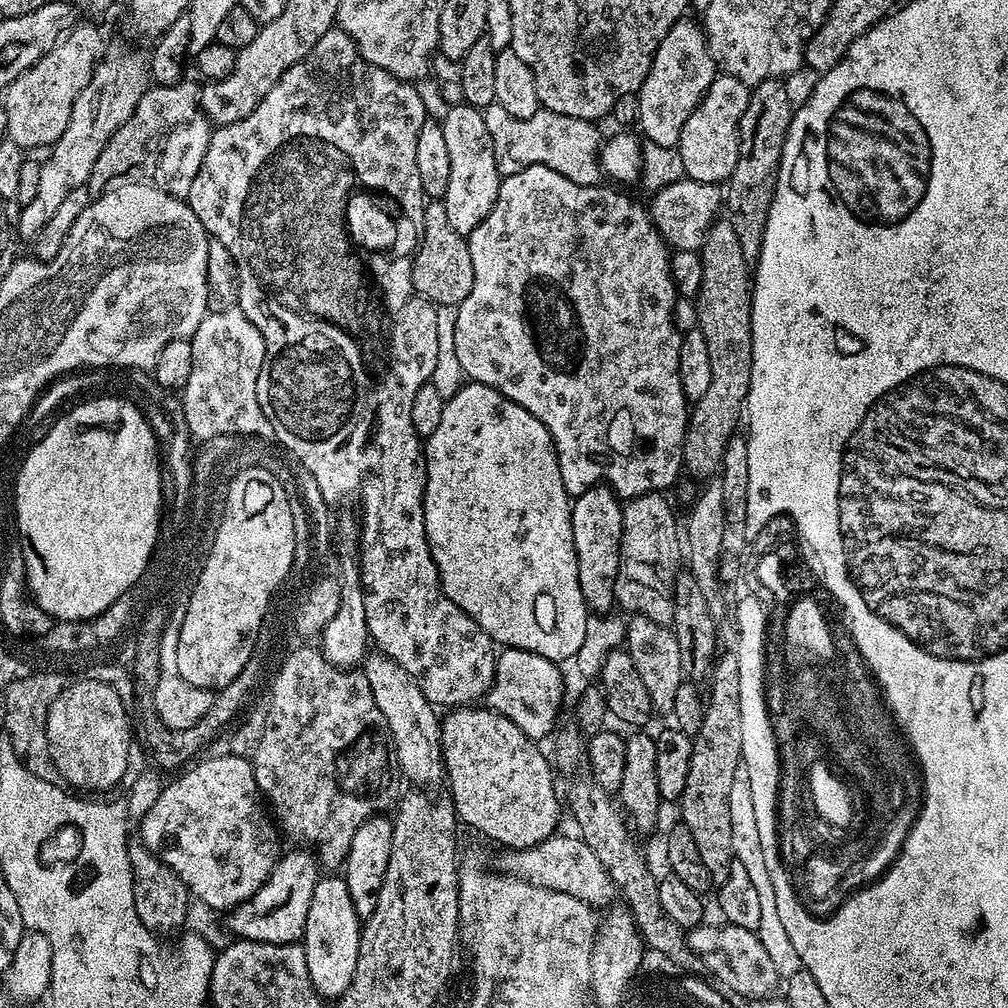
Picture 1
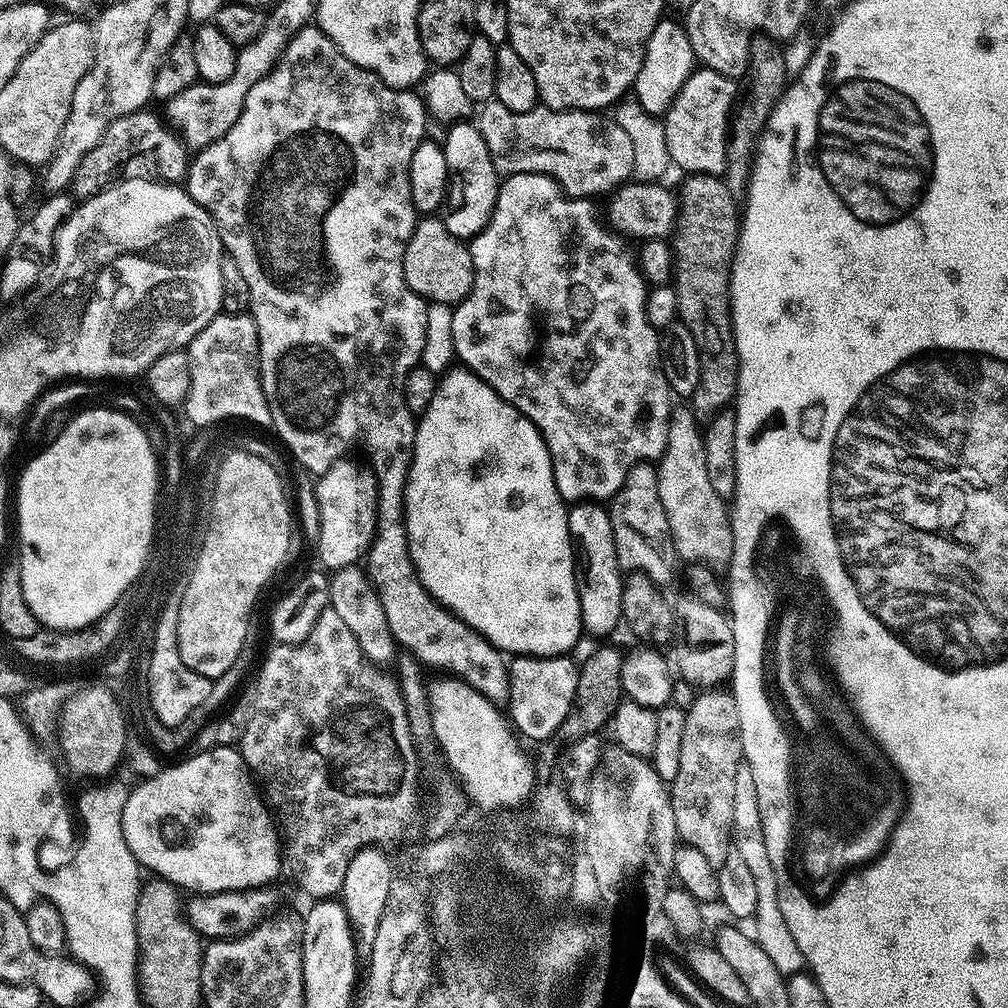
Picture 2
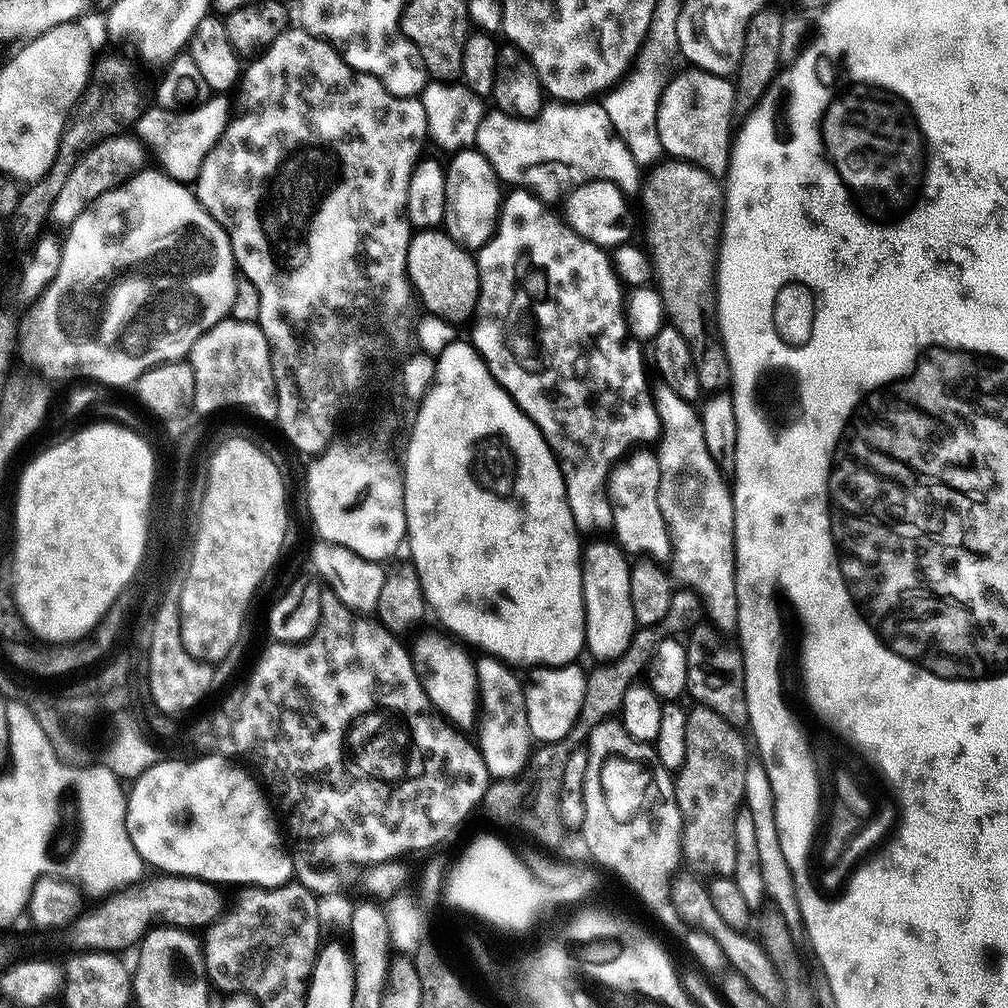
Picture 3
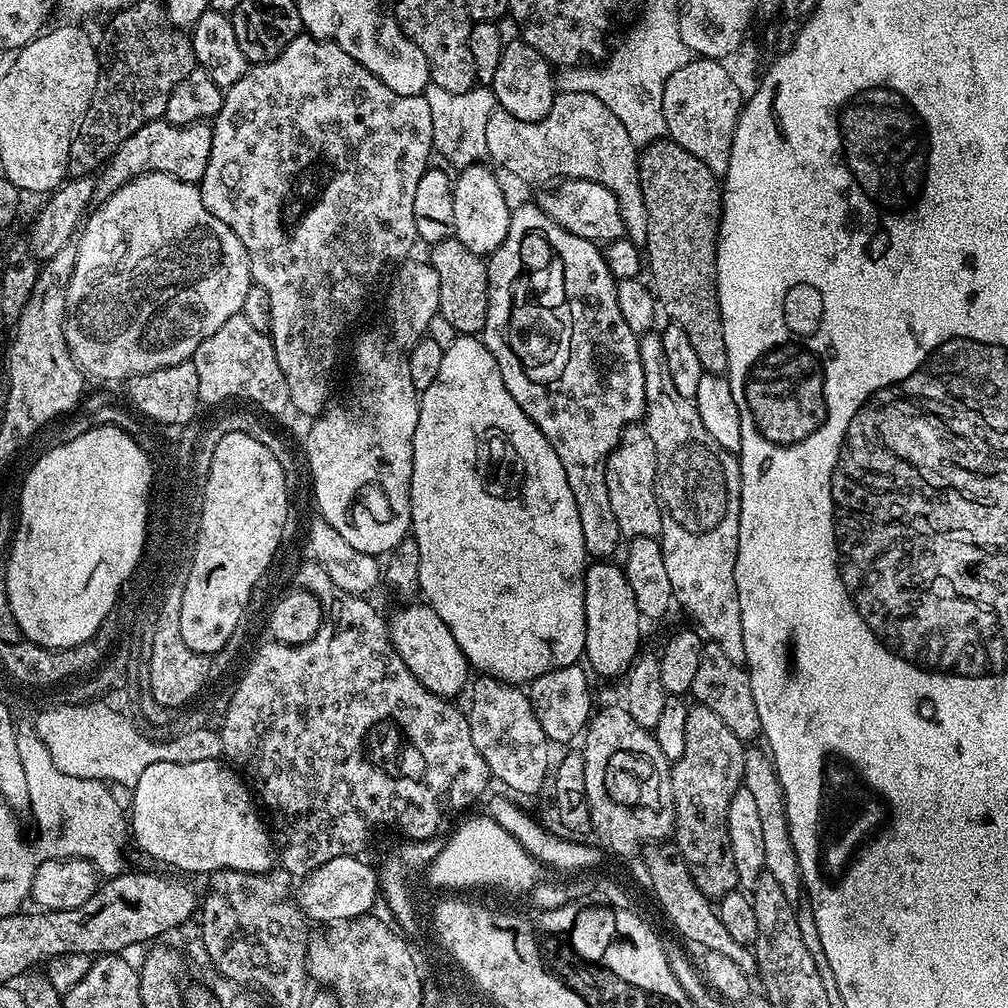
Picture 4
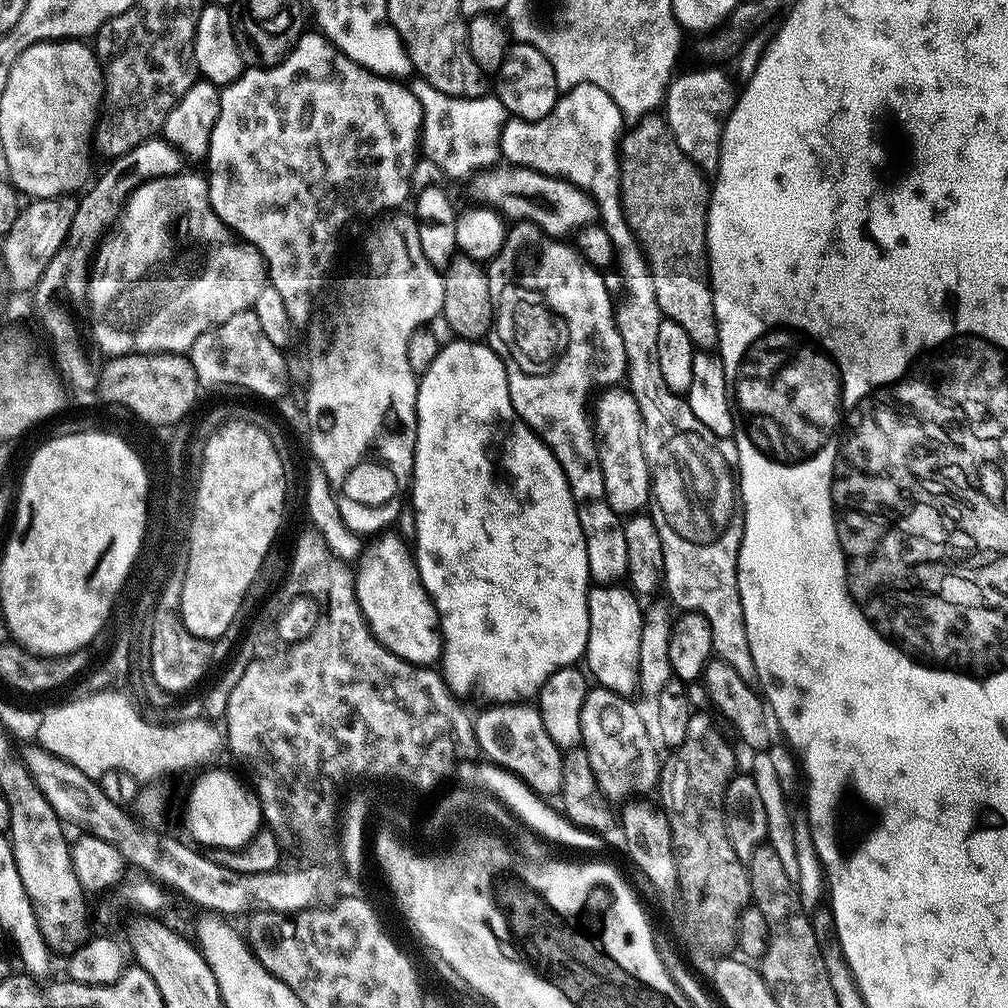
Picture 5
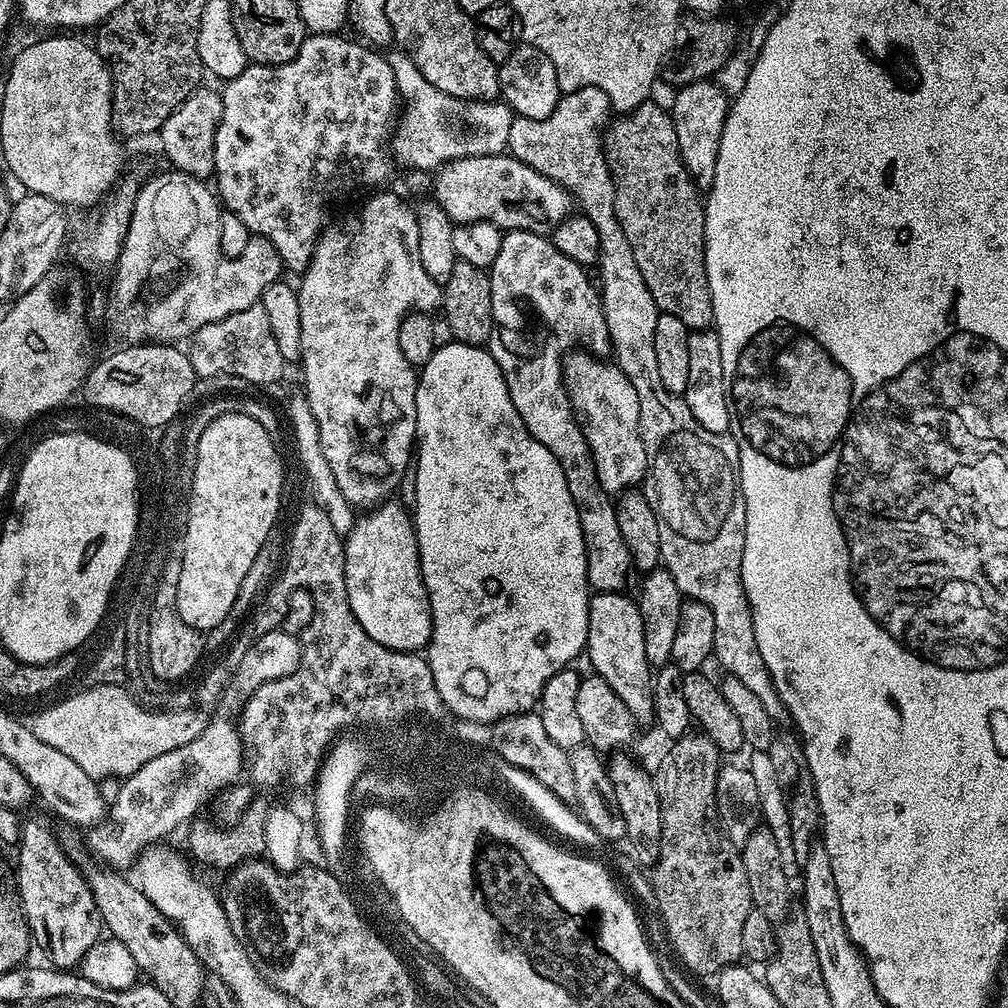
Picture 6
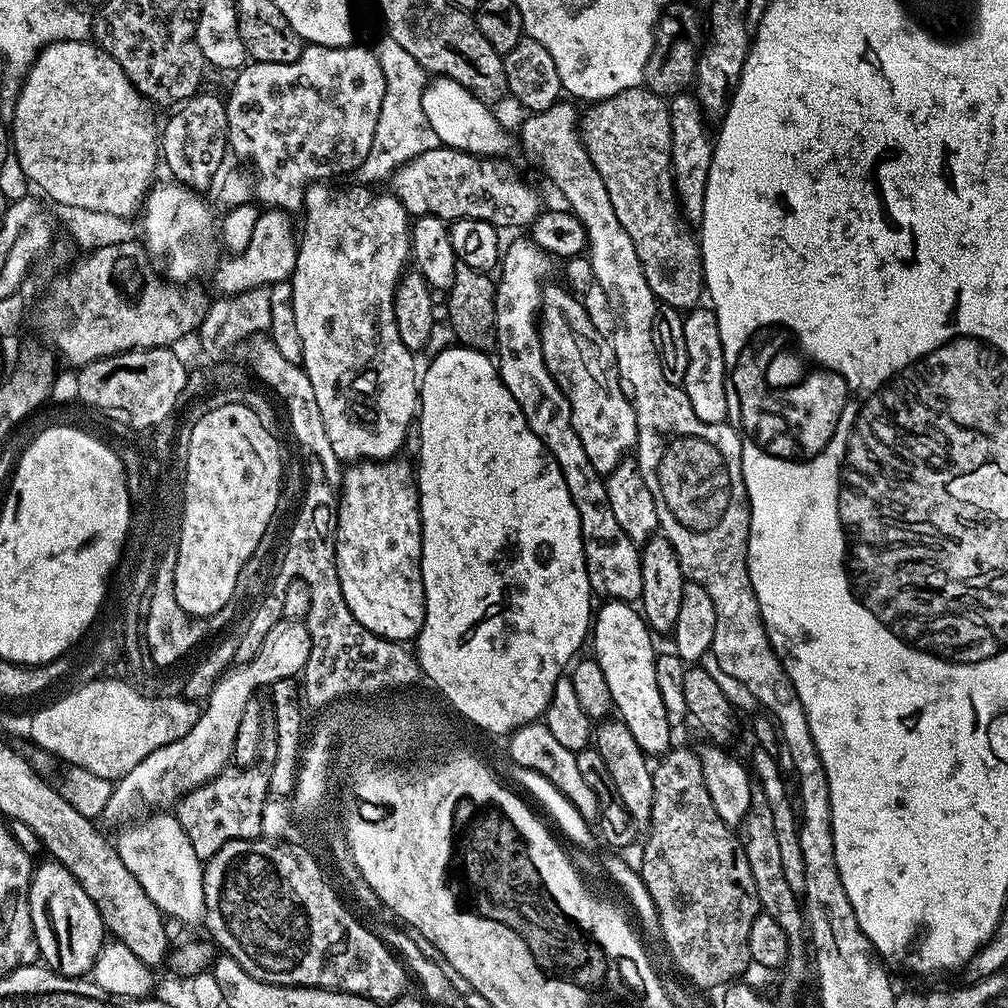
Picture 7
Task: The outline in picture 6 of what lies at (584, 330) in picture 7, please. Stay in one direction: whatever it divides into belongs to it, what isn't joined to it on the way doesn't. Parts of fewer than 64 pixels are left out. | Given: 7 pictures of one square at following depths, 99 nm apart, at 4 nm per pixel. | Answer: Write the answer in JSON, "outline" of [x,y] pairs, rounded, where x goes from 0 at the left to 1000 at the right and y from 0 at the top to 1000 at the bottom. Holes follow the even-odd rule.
{"outline":[[[582,347],[571,348],[560,351],[560,384],[563,387],[571,420],[585,442],[593,474],[605,490],[630,485],[634,481],[631,479],[634,476],[636,479],[643,471],[641,442],[635,430],[633,391],[612,361]]]}

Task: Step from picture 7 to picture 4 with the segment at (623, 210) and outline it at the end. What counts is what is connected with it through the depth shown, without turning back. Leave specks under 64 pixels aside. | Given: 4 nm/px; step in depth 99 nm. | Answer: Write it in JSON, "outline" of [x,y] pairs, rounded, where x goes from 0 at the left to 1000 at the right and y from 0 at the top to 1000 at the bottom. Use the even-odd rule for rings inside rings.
{"outline":[[[656,137],[650,139],[648,143],[638,144],[633,155],[635,161],[635,180],[637,181],[637,196],[641,196],[641,212],[643,213],[643,240],[641,243],[641,266],[647,269],[646,285],[649,287],[650,297],[655,298],[655,306],[663,313],[662,316],[666,320],[677,323],[681,327],[681,335],[685,338],[685,343],[688,347],[688,352],[692,354],[692,359],[696,359],[699,370],[707,373],[716,373],[722,367],[722,348],[720,347],[720,335],[718,334],[718,324],[716,323],[716,312],[714,311],[714,293],[710,287],[710,242],[714,238],[714,207],[716,205],[716,183],[715,180],[688,153],[677,149],[666,137]]]}

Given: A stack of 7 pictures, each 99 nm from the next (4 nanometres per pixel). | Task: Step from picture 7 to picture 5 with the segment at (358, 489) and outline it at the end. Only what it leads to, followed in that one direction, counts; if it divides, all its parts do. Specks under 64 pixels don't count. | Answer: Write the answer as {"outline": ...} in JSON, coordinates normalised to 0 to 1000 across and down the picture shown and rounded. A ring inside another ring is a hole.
{"outline":[[[389,526],[382,527],[380,530],[374,531],[372,533],[373,536],[369,541],[366,542],[365,545],[362,546],[361,549],[357,552],[357,561],[352,561],[351,563],[351,574],[353,577],[353,592],[355,593],[355,597],[357,598],[357,604],[359,605],[361,612],[363,613],[363,617],[367,621],[367,625],[369,628],[373,630],[373,635],[379,641],[383,641],[386,643],[388,647],[390,647],[395,653],[399,653],[403,657],[407,657],[408,659],[412,659],[414,661],[429,661],[438,654],[438,644],[440,642],[440,632],[437,629],[437,611],[433,607],[433,602],[431,601],[431,597],[427,593],[427,589],[424,585],[421,584],[421,579],[417,575],[417,566],[415,565],[415,562],[413,561],[413,553],[411,551],[410,545],[407,543],[406,537],[405,540],[400,536],[397,532],[392,532],[389,529]]]}

